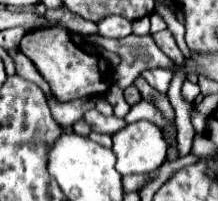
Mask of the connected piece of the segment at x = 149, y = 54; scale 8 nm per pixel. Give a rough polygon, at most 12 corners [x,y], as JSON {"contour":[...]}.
{"contour":[[128,35],[120,41],[92,37],[122,57],[116,85],[126,89],[144,69],[172,61],[152,35]]}

